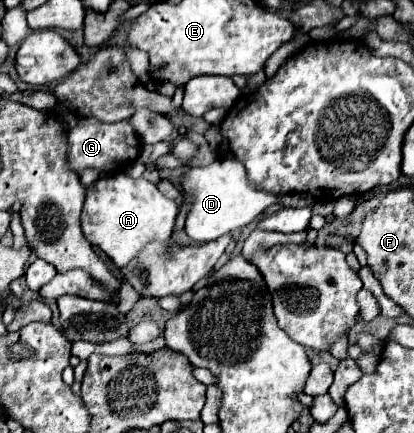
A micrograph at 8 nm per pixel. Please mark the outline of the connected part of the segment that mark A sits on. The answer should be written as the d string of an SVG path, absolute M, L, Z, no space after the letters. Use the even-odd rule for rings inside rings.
M125 172L101 176L85 188L85 204L81 212L81 228L85 238L99 246L119 268L135 258L151 240L167 242L173 232L179 208L165 198L147 178L131 178Z

